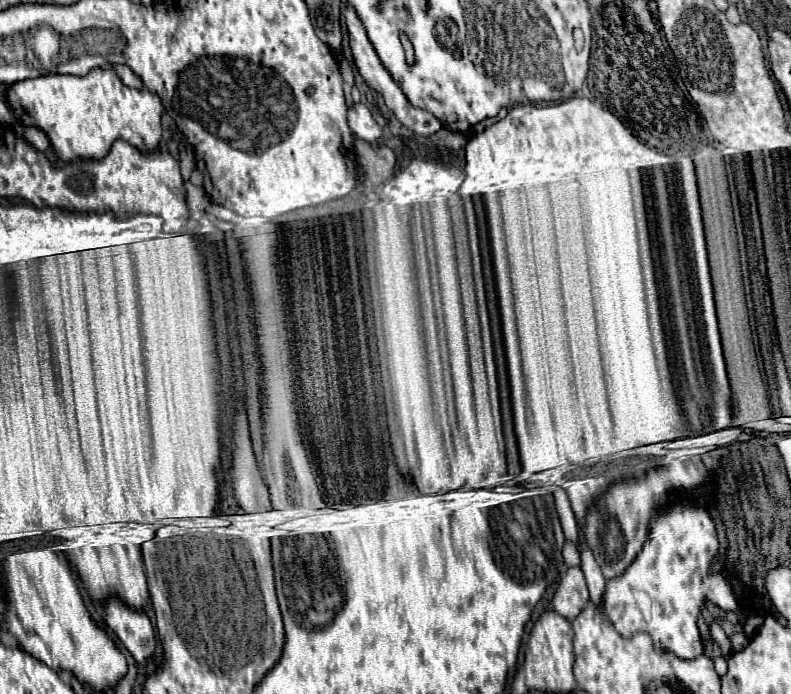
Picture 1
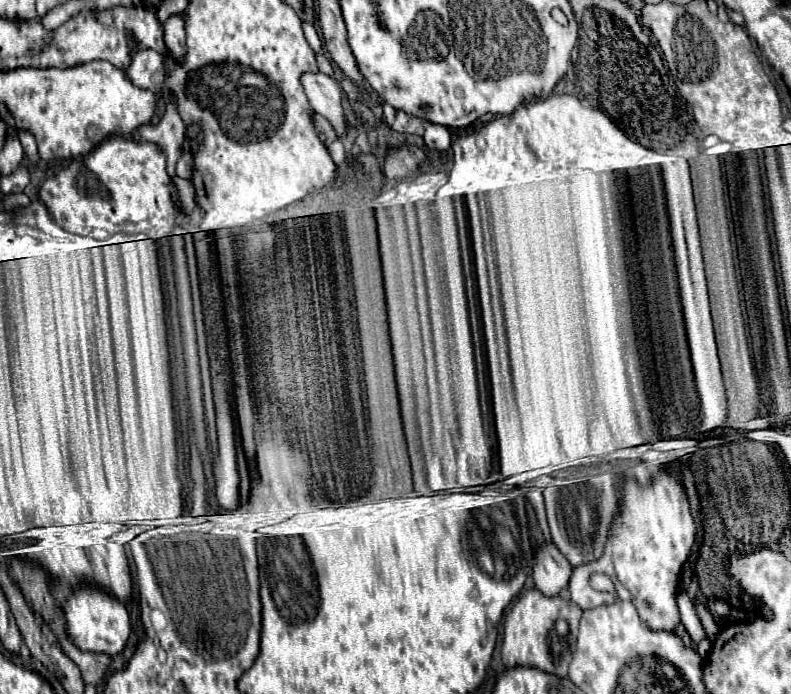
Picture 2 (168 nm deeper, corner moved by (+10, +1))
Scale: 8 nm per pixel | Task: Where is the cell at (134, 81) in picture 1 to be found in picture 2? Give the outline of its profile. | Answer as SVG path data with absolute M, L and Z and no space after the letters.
M151 49L139 51L137 57L133 59L131 67L127 69L127 77L133 85L137 85L141 89L151 89L153 93L159 93L163 79L165 79L161 55L153 53Z

